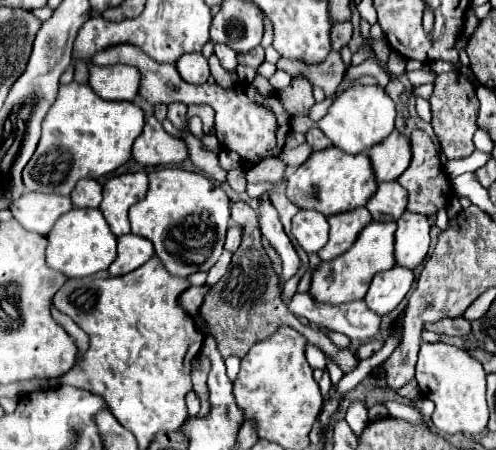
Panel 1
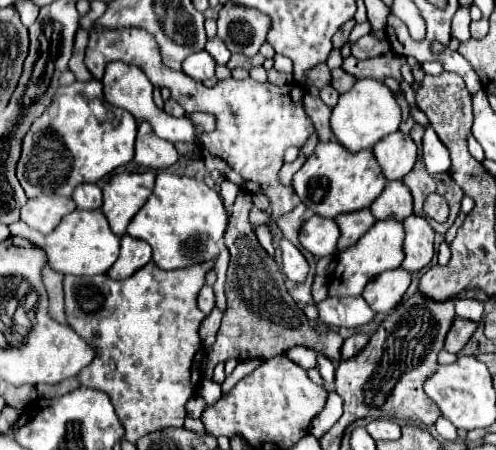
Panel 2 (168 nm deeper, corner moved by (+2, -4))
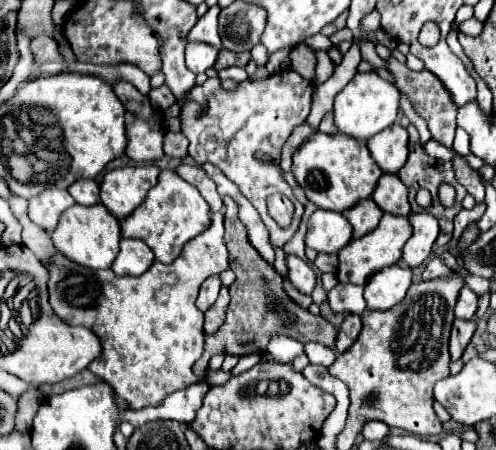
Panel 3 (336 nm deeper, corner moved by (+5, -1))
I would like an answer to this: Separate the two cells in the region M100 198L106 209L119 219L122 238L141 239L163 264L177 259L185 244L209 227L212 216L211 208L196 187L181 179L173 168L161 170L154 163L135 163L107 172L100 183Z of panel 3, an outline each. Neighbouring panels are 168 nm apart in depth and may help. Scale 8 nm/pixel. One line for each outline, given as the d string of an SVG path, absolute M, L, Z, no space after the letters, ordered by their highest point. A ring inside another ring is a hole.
M135 163L131 166L115 168L107 172L100 183L101 202L114 217L122 221L145 200L147 192L157 184L159 174L161 169L154 163Z
M171 168L161 170L157 184L147 192L141 205L120 221L120 231L122 238L141 239L153 251L157 261L170 264L179 257L188 241L209 227L211 216L211 208L198 189Z

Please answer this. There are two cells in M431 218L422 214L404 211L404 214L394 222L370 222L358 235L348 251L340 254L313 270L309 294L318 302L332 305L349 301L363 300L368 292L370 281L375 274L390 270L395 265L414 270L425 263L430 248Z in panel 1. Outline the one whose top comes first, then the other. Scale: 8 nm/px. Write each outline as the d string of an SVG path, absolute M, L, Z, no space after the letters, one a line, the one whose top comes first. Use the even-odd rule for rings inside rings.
M404 211L396 221L395 259L397 265L414 270L425 263L430 248L431 218Z
M370 222L358 235L348 251L340 254L328 262L322 261L321 265L313 270L309 294L318 302L332 305L343 304L349 301L363 300L368 292L370 281L375 274L390 270L397 265L395 259L395 232L394 222Z

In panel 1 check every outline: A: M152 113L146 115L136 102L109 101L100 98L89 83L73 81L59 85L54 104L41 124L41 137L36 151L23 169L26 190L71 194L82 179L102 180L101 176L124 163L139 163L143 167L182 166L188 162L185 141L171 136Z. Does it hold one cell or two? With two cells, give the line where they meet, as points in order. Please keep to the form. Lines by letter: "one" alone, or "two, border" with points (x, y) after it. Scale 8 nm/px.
A: two, border (147, 115), (144, 118), (142, 131), (133, 142), (130, 150), (132, 161)

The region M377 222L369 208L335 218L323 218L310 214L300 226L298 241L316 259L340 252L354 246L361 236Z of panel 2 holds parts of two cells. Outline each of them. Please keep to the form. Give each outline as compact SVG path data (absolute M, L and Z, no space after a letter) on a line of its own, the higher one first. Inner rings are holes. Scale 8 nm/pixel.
M363 208L363 210L347 214L339 214L333 220L335 220L340 229L335 255L340 255L343 250L354 246L361 236L377 222L374 215L370 213L369 208Z
M310 214L300 226L298 241L309 254L320 259L335 255L339 236L340 229L333 218Z

